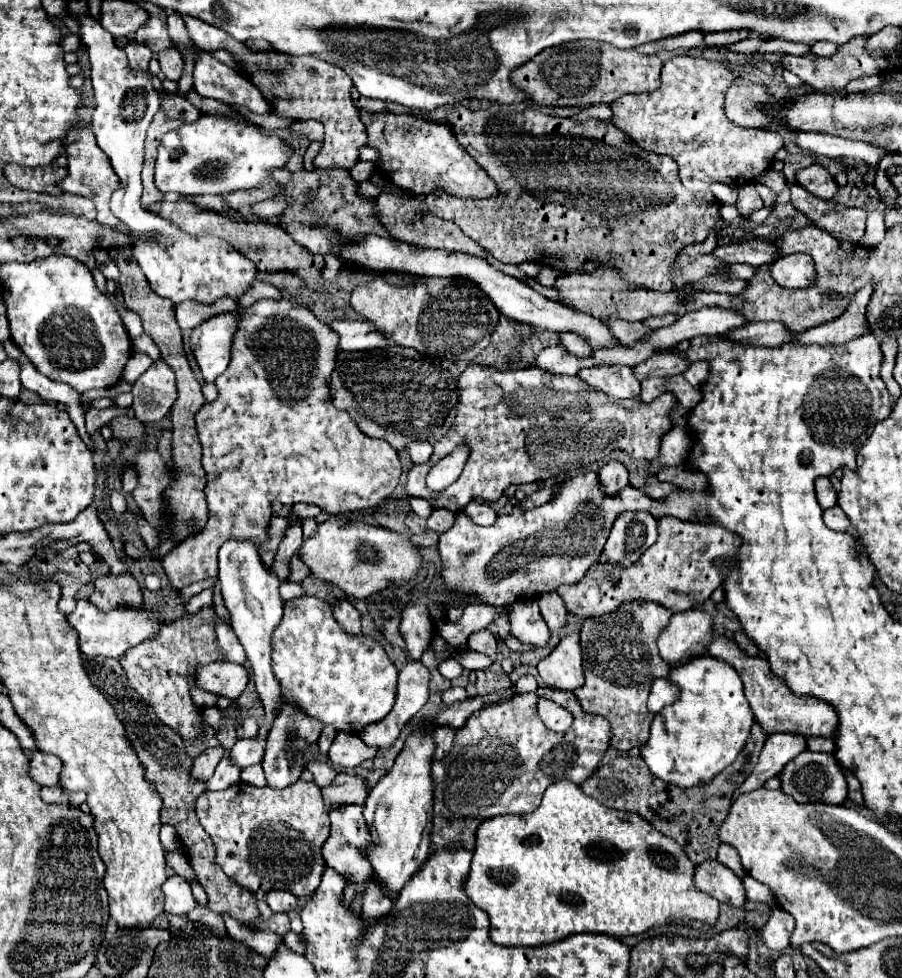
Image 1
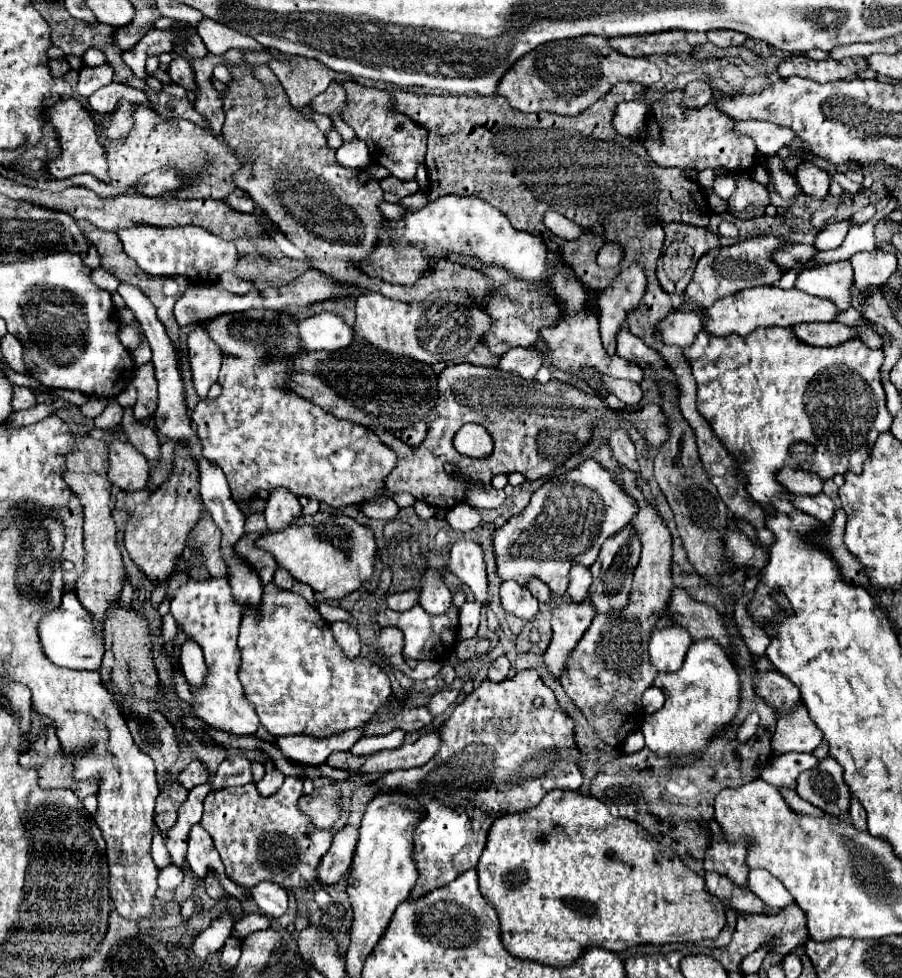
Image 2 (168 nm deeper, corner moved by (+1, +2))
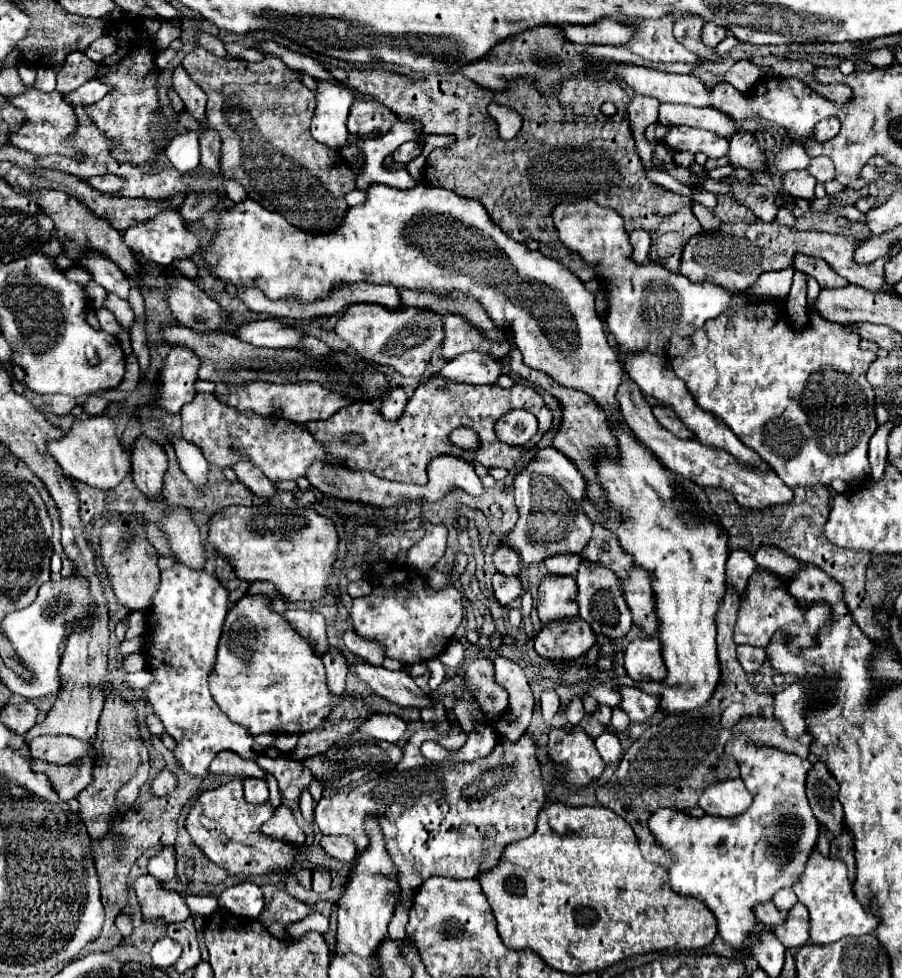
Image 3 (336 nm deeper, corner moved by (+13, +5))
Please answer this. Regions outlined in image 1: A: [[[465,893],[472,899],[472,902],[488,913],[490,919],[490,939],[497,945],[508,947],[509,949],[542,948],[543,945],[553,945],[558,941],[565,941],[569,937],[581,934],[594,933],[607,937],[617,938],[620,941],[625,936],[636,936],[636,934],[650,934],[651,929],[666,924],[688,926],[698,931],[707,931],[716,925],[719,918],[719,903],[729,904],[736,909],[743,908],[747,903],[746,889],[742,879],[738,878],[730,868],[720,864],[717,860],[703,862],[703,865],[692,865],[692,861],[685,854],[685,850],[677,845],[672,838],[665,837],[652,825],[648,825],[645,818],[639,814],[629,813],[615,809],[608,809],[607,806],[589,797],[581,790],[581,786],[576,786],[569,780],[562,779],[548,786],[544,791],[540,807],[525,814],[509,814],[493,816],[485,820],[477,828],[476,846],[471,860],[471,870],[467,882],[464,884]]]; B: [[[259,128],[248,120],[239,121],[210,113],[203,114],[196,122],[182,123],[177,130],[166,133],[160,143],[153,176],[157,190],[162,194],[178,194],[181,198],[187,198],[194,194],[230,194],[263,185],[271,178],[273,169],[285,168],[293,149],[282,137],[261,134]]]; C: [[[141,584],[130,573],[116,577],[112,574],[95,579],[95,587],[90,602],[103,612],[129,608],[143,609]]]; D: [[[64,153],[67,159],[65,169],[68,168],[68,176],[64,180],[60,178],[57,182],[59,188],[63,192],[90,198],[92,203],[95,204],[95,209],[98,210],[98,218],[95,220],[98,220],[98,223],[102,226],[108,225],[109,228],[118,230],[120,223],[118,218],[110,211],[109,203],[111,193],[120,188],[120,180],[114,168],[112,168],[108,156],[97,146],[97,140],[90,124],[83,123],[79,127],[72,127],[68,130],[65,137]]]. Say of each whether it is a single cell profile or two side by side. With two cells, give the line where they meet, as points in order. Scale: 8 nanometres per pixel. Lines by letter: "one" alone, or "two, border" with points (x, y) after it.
A: two, border (695, 866), (695, 887), (700, 892), (711, 895), (718, 903)
B: one
C: one
D: one

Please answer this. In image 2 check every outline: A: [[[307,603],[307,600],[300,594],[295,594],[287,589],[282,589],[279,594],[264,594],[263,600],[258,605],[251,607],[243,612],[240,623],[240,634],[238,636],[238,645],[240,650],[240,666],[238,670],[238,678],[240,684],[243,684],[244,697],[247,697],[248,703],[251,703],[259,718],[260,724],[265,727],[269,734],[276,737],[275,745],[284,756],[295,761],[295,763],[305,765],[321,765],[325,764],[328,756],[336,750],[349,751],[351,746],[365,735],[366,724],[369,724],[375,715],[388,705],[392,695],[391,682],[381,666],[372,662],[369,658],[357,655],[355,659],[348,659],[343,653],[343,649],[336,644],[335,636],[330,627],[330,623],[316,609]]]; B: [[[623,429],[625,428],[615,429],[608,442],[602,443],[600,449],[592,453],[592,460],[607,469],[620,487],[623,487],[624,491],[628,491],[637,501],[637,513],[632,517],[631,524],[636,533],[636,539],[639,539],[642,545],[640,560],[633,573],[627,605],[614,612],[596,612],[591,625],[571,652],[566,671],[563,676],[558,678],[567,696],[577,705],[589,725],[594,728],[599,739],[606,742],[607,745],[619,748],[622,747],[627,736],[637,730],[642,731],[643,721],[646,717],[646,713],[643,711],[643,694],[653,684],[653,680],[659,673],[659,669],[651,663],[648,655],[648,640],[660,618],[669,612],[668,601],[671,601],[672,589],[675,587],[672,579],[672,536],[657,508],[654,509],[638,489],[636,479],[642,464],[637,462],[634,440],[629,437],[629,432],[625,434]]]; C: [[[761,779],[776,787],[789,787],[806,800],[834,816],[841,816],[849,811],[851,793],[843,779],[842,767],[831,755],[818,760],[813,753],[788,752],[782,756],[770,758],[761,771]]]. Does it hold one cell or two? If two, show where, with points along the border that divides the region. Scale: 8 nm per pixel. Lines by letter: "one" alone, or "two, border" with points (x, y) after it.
A: two, border (363, 727), (352, 727), (338, 734), (319, 738), (308, 734), (286, 734), (276, 739)
B: two, border (607, 442), (611, 455), (624, 467), (630, 468), (636, 473)
C: two, border (818, 760), (815, 765), (803, 770), (796, 777), (794, 788)

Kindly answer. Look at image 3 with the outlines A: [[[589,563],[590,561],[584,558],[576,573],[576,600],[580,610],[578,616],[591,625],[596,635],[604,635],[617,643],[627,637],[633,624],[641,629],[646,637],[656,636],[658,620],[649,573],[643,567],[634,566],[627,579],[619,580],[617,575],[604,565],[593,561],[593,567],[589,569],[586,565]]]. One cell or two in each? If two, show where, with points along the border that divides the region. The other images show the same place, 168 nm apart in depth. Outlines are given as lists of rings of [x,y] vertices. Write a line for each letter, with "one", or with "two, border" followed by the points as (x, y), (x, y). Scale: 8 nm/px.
A: two, border (620, 580), (619, 587), (633, 623)

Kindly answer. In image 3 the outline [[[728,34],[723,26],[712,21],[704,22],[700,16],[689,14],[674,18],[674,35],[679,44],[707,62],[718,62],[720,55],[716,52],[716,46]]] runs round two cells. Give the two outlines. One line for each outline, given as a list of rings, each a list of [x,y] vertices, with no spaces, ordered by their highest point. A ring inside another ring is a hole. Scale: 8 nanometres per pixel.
[[[693,14],[674,18],[674,35],[679,44],[683,44],[689,52],[697,54],[697,58],[707,62],[718,62],[720,55],[716,48],[707,47],[701,41],[704,26],[703,17]]]
[[[712,21],[704,22],[704,26],[701,32],[701,41],[707,45],[707,47],[716,48],[717,44],[722,42],[729,32],[721,25],[717,25]]]

